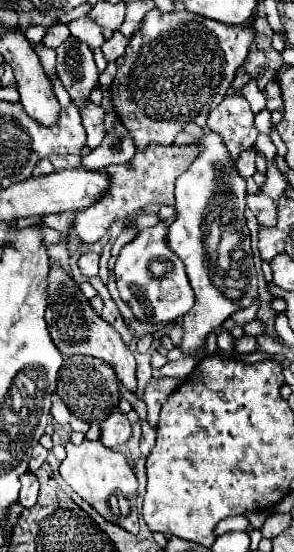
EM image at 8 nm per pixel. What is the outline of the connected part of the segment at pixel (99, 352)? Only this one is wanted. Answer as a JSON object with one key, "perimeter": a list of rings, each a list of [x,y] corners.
{"perimeter":[[[51,264],[51,270],[47,276],[47,294],[49,294],[49,304],[45,310],[45,320],[47,320],[49,334],[55,342],[55,346],[59,348],[59,352],[63,356],[87,354],[87,356],[105,360],[107,364],[111,364],[117,370],[117,378],[121,380],[121,384],[133,392],[137,386],[137,382],[135,382],[135,366],[137,364],[135,364],[131,350],[123,344],[119,332],[93,310],[89,300],[83,296],[79,284],[59,264]]]}

